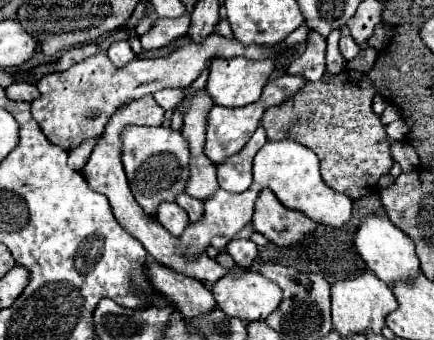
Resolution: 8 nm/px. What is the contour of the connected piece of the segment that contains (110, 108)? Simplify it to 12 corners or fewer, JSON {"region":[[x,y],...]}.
{"region":[[212,33],[120,69],[98,53],[36,83],[32,117],[72,151],[128,101],[188,87],[214,57],[278,57]]}

